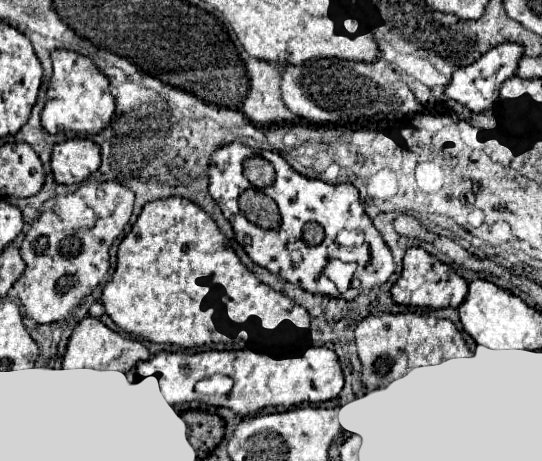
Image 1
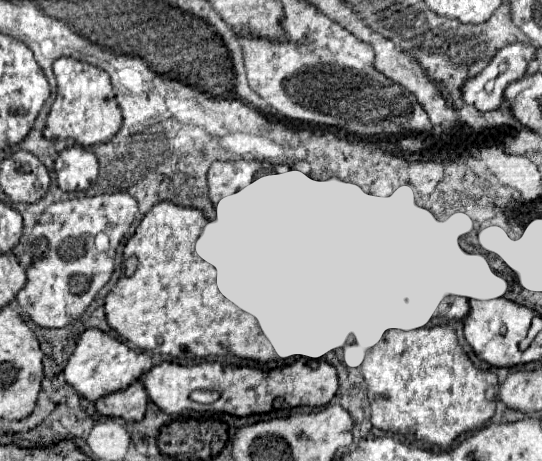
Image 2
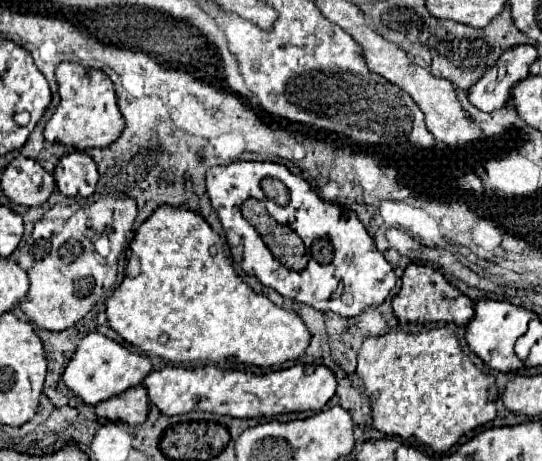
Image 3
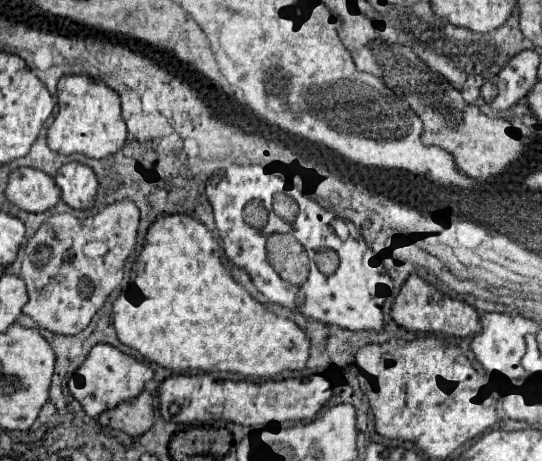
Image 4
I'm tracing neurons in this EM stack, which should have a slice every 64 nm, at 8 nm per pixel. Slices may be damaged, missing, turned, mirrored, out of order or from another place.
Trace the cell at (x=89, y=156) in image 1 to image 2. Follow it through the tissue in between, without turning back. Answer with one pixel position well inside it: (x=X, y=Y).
(x=76, y=169)

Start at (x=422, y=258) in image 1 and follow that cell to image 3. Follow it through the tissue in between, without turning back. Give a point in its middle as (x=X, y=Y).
(x=427, y=296)

